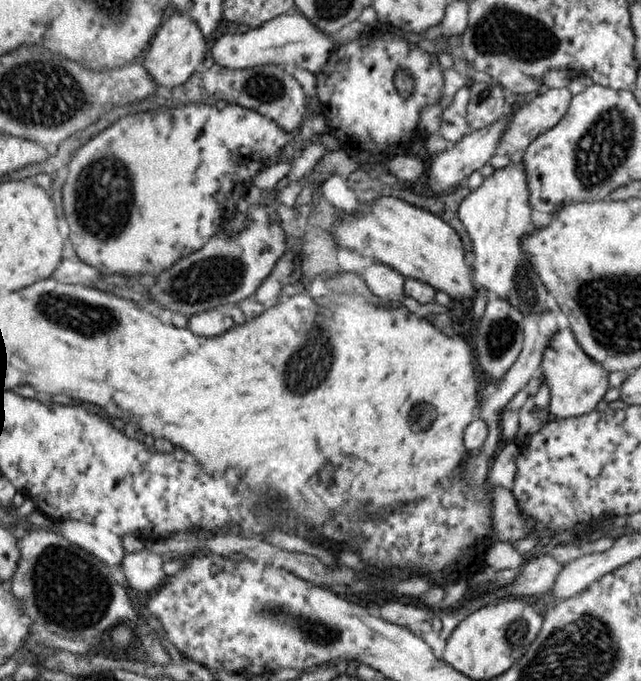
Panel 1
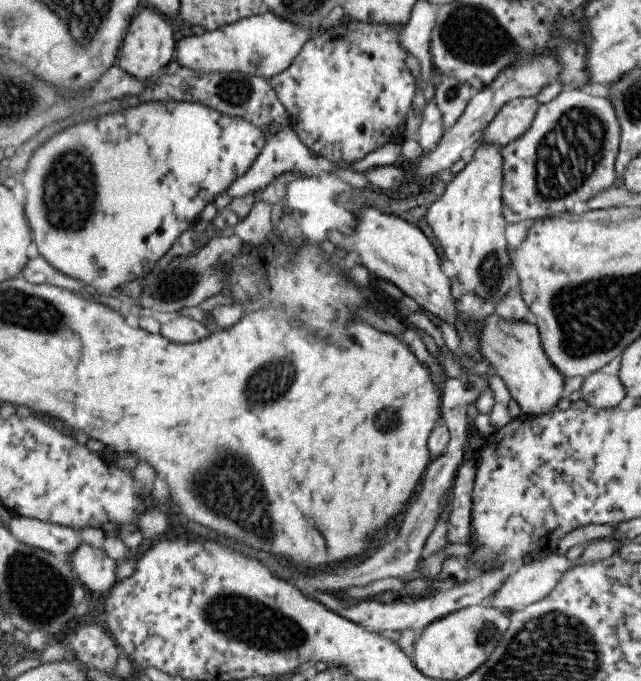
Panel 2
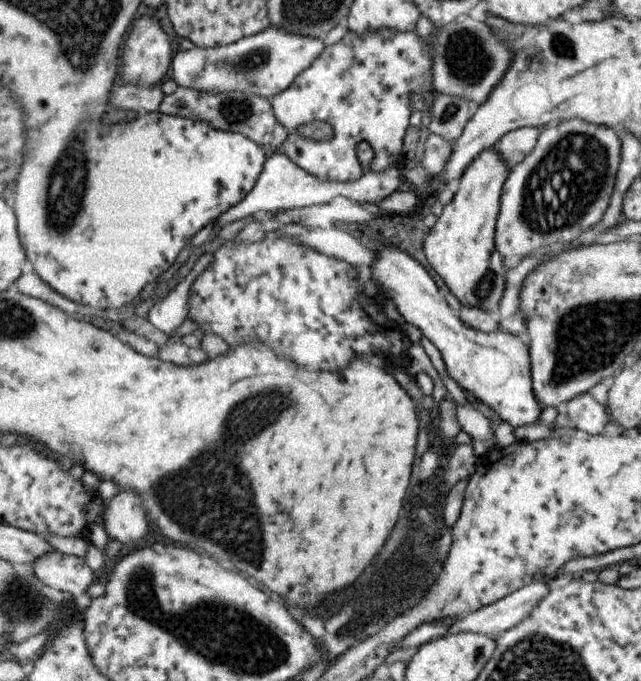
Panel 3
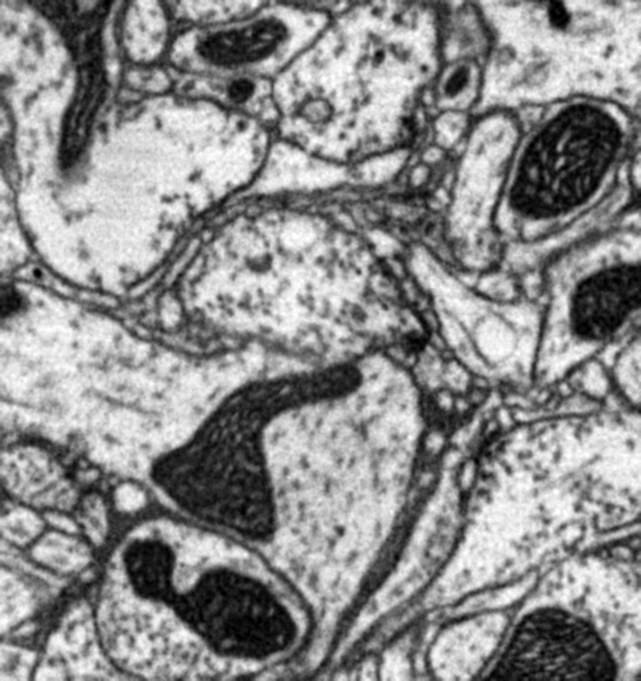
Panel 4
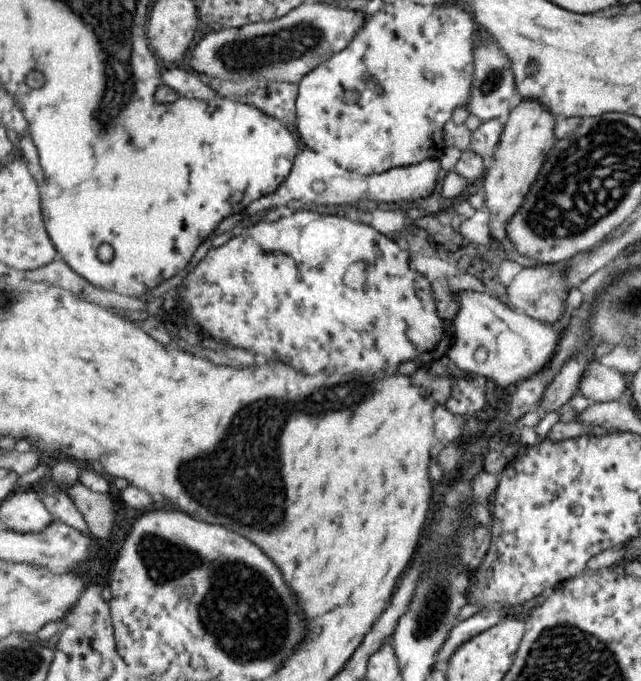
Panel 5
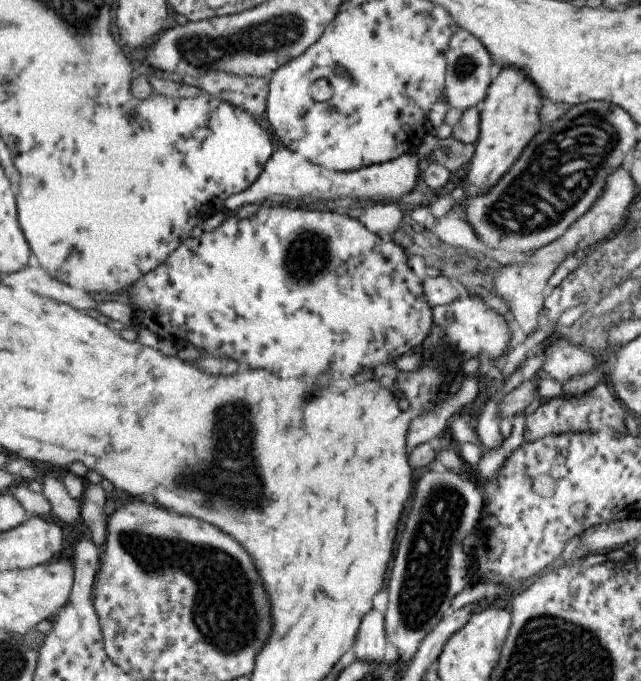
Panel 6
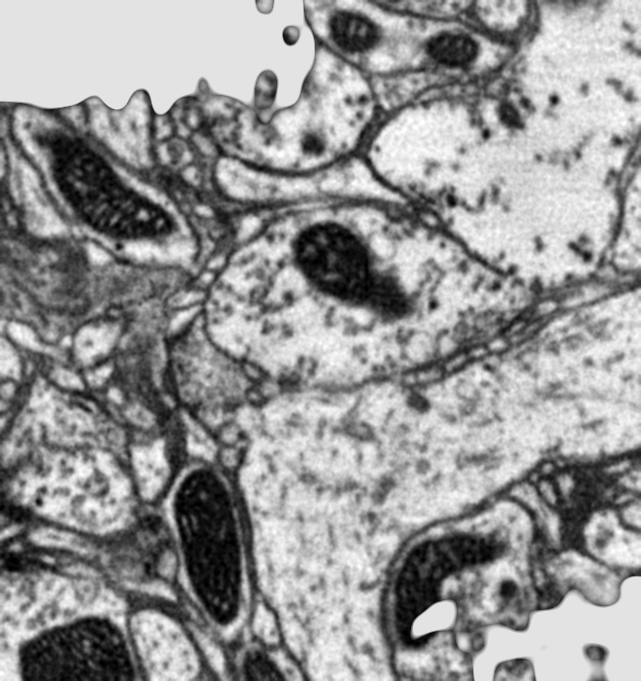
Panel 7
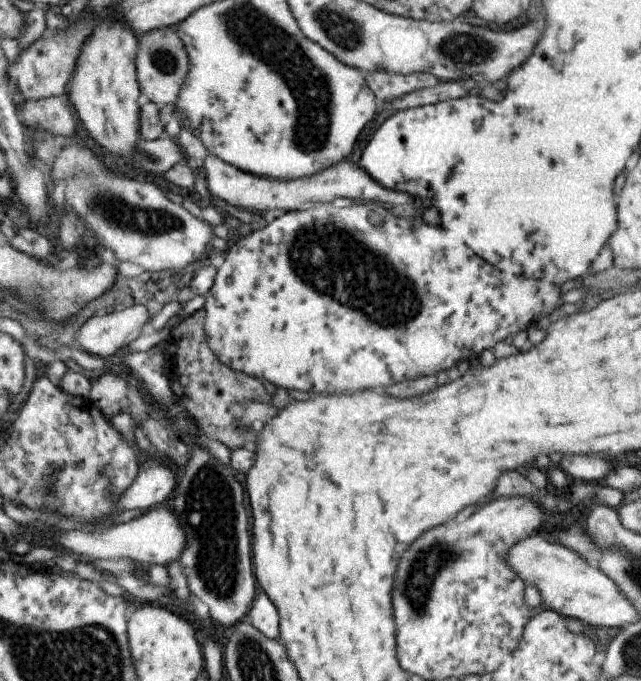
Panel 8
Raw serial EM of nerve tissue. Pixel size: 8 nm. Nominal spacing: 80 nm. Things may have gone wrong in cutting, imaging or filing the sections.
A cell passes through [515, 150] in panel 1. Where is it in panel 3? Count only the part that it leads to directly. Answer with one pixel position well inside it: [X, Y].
[516, 148]

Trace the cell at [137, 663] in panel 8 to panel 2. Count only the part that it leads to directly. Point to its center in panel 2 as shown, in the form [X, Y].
[457, 646]

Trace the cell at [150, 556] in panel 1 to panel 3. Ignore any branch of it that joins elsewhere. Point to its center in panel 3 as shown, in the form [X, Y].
[70, 573]

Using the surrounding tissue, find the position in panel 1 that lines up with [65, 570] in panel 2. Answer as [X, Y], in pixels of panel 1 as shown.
[98, 567]

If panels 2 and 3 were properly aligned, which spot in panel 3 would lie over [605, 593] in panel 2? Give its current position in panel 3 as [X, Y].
[591, 620]

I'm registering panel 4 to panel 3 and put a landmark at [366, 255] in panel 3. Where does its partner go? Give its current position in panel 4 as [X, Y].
[372, 233]

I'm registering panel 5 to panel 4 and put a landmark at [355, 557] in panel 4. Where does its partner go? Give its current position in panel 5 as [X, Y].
[371, 564]

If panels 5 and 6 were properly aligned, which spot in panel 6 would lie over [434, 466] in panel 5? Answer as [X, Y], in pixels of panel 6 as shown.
[415, 457]

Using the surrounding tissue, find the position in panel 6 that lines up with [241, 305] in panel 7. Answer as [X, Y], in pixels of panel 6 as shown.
[399, 305]

